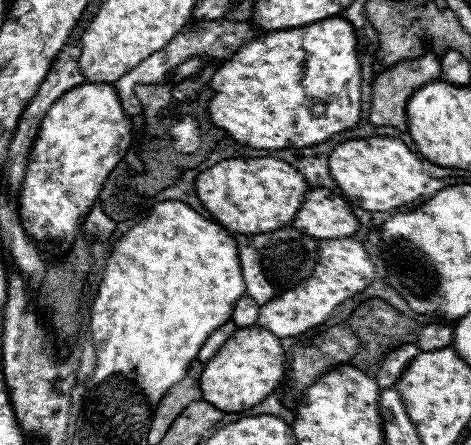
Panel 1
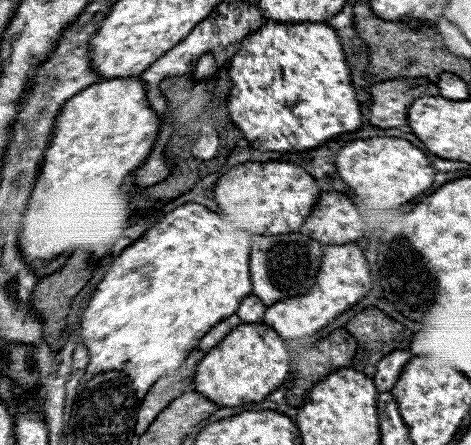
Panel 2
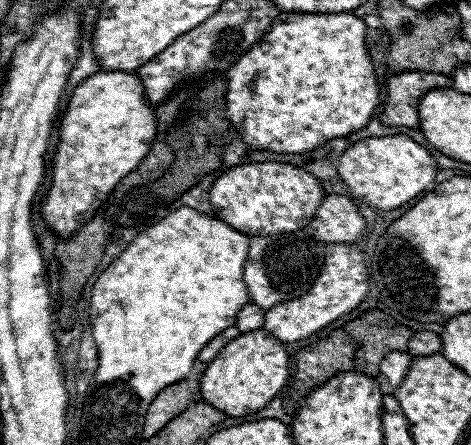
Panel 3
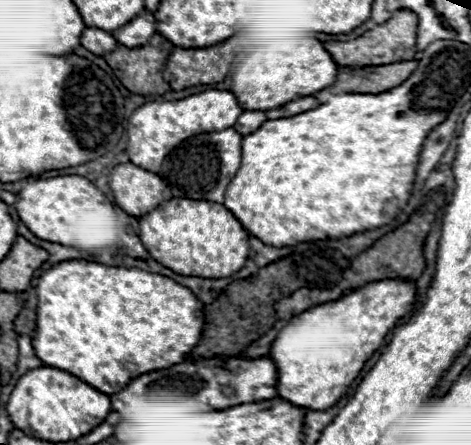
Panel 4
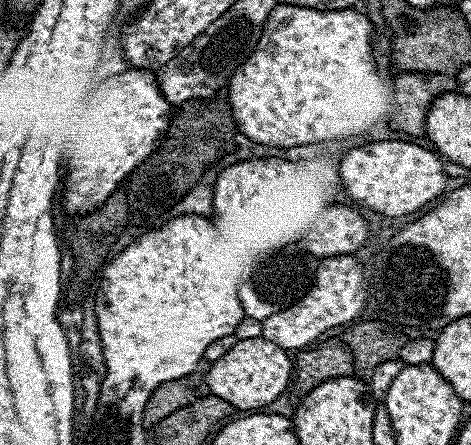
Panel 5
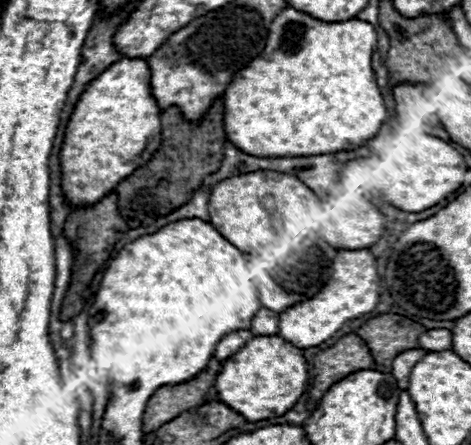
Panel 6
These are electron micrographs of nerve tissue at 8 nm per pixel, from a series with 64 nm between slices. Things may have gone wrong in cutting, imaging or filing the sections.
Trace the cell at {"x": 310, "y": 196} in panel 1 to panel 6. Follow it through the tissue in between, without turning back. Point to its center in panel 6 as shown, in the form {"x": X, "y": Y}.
{"x": 354, "y": 225}

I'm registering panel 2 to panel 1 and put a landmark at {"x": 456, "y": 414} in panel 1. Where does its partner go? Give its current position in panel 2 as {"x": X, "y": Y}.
{"x": 447, "y": 416}

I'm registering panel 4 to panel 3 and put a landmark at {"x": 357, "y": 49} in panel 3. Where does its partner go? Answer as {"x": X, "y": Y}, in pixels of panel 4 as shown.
{"x": 51, "y": 330}

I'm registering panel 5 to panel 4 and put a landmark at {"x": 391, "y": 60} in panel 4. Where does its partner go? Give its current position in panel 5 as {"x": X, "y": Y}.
{"x": 171, "y": 420}

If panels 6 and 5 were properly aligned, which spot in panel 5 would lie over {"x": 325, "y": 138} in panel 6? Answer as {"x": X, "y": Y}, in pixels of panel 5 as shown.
{"x": 328, "y": 128}

